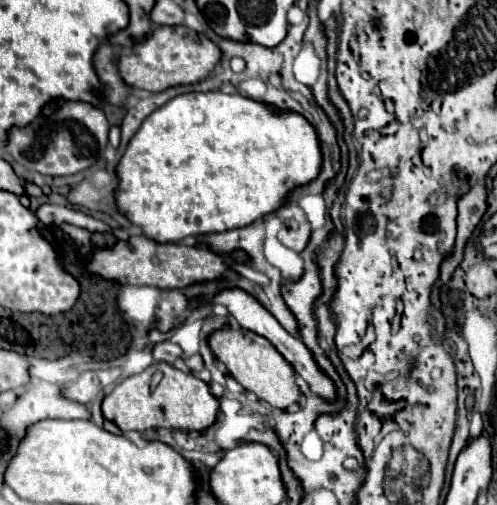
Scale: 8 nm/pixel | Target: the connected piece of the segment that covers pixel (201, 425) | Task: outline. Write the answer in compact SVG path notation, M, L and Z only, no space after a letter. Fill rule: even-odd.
M153 363L145 371L131 375L123 379L119 385L115 385L115 389L109 395L105 395L101 403L101 411L103 411L103 417L113 421L121 431L147 431L157 427L203 431L215 421L219 403L209 393L207 383L203 383L195 375L183 373L171 367L169 363ZM155 373L163 373L163 379L153 389L151 377Z

